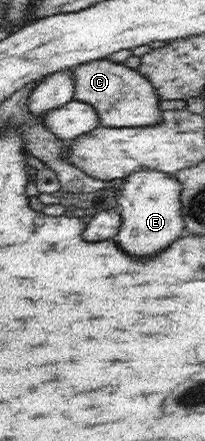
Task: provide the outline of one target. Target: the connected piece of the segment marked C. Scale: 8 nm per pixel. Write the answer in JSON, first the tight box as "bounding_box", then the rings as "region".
{"bounding_box":[72,57,162,128],"region":[[[108,57],[81,64],[72,69],[75,100],[84,101],[95,108],[100,125],[115,128],[136,128],[162,122],[160,97],[155,86],[137,69],[111,61]]]}

